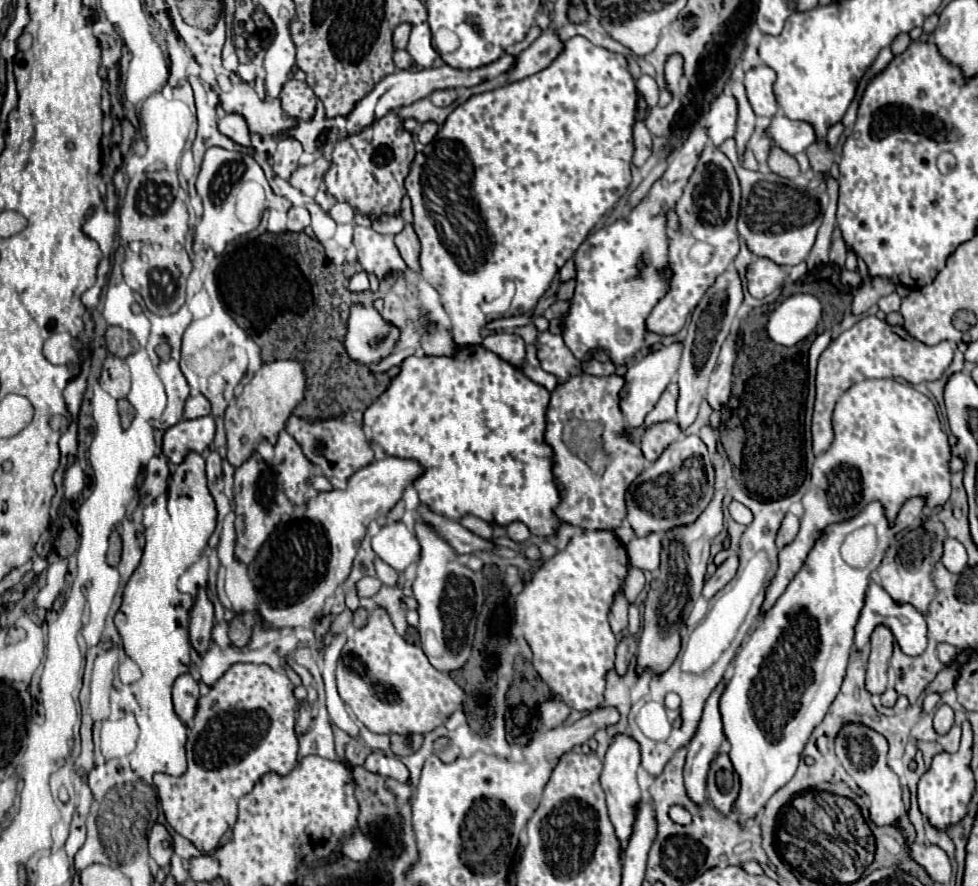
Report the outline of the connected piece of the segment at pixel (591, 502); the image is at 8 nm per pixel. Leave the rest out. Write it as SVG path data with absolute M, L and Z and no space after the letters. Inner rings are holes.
M577 374L551 392L551 402L547 408L547 428L545 428L545 444L553 450L553 478L559 490L559 504L555 506L555 516L561 522L579 526L583 530L615 530L625 520L625 492L629 484L639 476L645 468L645 458L641 448L631 440L625 432L625 418L619 410L619 390L625 380L617 374L611 376L589 376ZM569 418L579 418L585 422L597 422L603 426L601 432L601 450L605 454L605 462L599 470L593 470L583 458L575 456L563 442L563 424Z

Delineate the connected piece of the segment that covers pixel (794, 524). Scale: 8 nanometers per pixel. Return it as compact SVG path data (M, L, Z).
M787 512L781 522L781 530L777 532L777 548L783 548L785 544L789 544L795 538L797 530L799 530L799 518Z

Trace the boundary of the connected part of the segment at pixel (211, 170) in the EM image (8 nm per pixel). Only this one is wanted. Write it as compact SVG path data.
M213 146L205 152L203 166L197 176L197 194L203 200L205 212L195 228L195 252L211 248L221 254L237 236L259 226L261 214L267 208L267 178L253 156Z

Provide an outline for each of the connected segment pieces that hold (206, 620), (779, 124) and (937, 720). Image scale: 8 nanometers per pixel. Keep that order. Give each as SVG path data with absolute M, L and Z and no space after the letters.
M201 588L195 596L193 608L189 612L189 636L193 648L203 654L211 644L211 630L213 630L213 602L207 596L207 588Z
M775 116L767 126L767 134L779 148L789 154L803 152L817 140L815 130L809 126L809 122L789 120L785 116Z
M941 704L933 716L933 728L937 734L947 734L953 726L953 710L947 704Z

